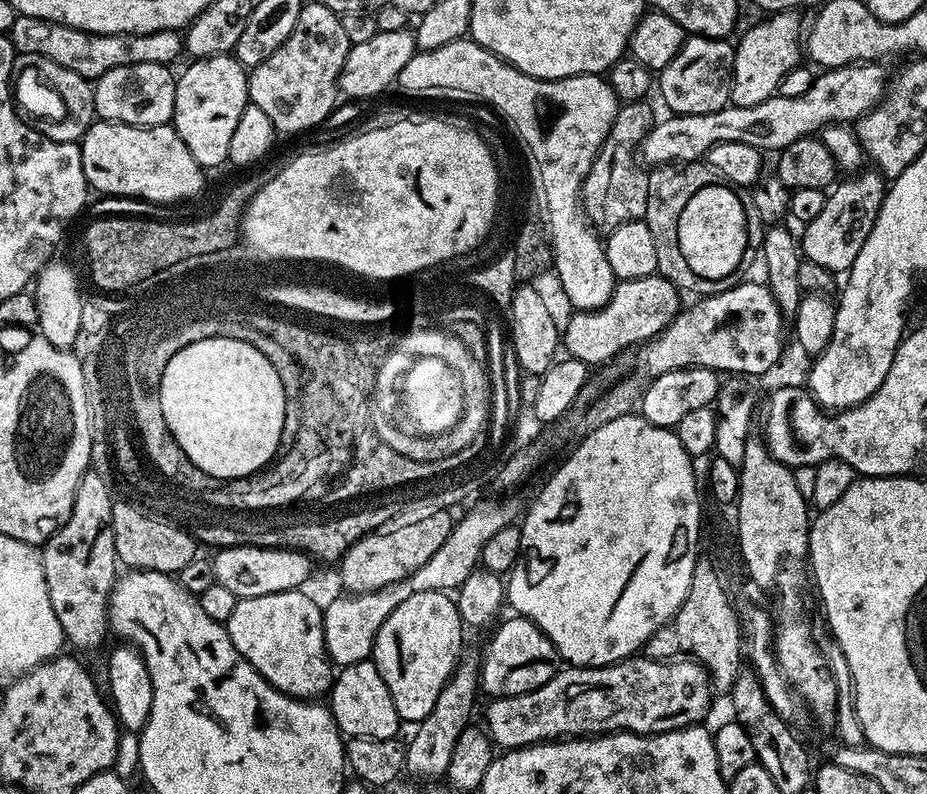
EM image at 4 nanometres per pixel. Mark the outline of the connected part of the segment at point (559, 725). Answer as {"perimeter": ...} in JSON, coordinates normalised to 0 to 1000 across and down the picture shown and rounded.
{"perimeter":[[[687,824],[648,841],[608,839],[598,854],[593,854],[593,859],[580,864],[580,869],[528,880],[522,892],[520,912],[531,928],[532,938],[539,945],[570,942],[574,937],[589,937],[593,932],[605,929],[655,927],[658,922],[674,921],[689,927],[704,927],[755,912],[768,887],[768,877],[770,878],[770,868],[764,846],[750,831],[701,831],[694,824]]]}

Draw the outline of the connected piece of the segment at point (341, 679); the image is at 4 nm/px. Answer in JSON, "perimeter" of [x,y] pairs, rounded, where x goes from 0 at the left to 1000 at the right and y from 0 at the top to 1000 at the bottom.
{"perimeter":[[[400,829],[370,838],[361,848],[352,885],[358,893],[362,916],[375,929],[426,932],[427,921],[434,916],[429,894],[425,894],[425,879],[421,879],[421,869],[416,869],[416,859],[412,859],[412,849],[408,849],[408,839]]]}

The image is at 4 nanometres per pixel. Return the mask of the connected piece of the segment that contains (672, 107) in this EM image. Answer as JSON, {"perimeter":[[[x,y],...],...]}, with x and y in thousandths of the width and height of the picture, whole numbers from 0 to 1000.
{"perimeter":[[[743,44],[736,63],[710,91],[710,116],[722,142],[731,146],[766,144],[784,136],[790,123],[790,84],[794,62],[784,49],[771,50],[761,45]]]}

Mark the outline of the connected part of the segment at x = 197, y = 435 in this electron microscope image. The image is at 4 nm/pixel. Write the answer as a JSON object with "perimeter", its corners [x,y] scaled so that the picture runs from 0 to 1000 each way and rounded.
{"perimeter":[[[243,426],[206,431],[180,457],[170,485],[170,503],[179,537],[183,537],[183,547],[190,553],[189,563],[198,568],[198,579],[231,602],[255,603],[272,598],[272,589],[285,584],[289,569],[298,564],[298,549],[302,549],[302,519],[306,519],[302,484],[298,484],[298,469],[280,453],[278,441],[271,440],[264,431]]]}

